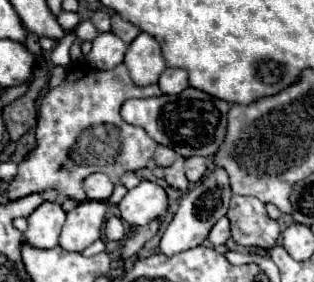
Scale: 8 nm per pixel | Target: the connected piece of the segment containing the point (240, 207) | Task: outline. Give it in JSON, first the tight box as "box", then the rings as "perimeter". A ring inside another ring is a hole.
{"box":[228,195,280,251],"perimeter":[[[234,195],[228,209],[230,231],[236,245],[270,251],[280,237],[278,221],[270,219],[266,207],[256,197]]]}

